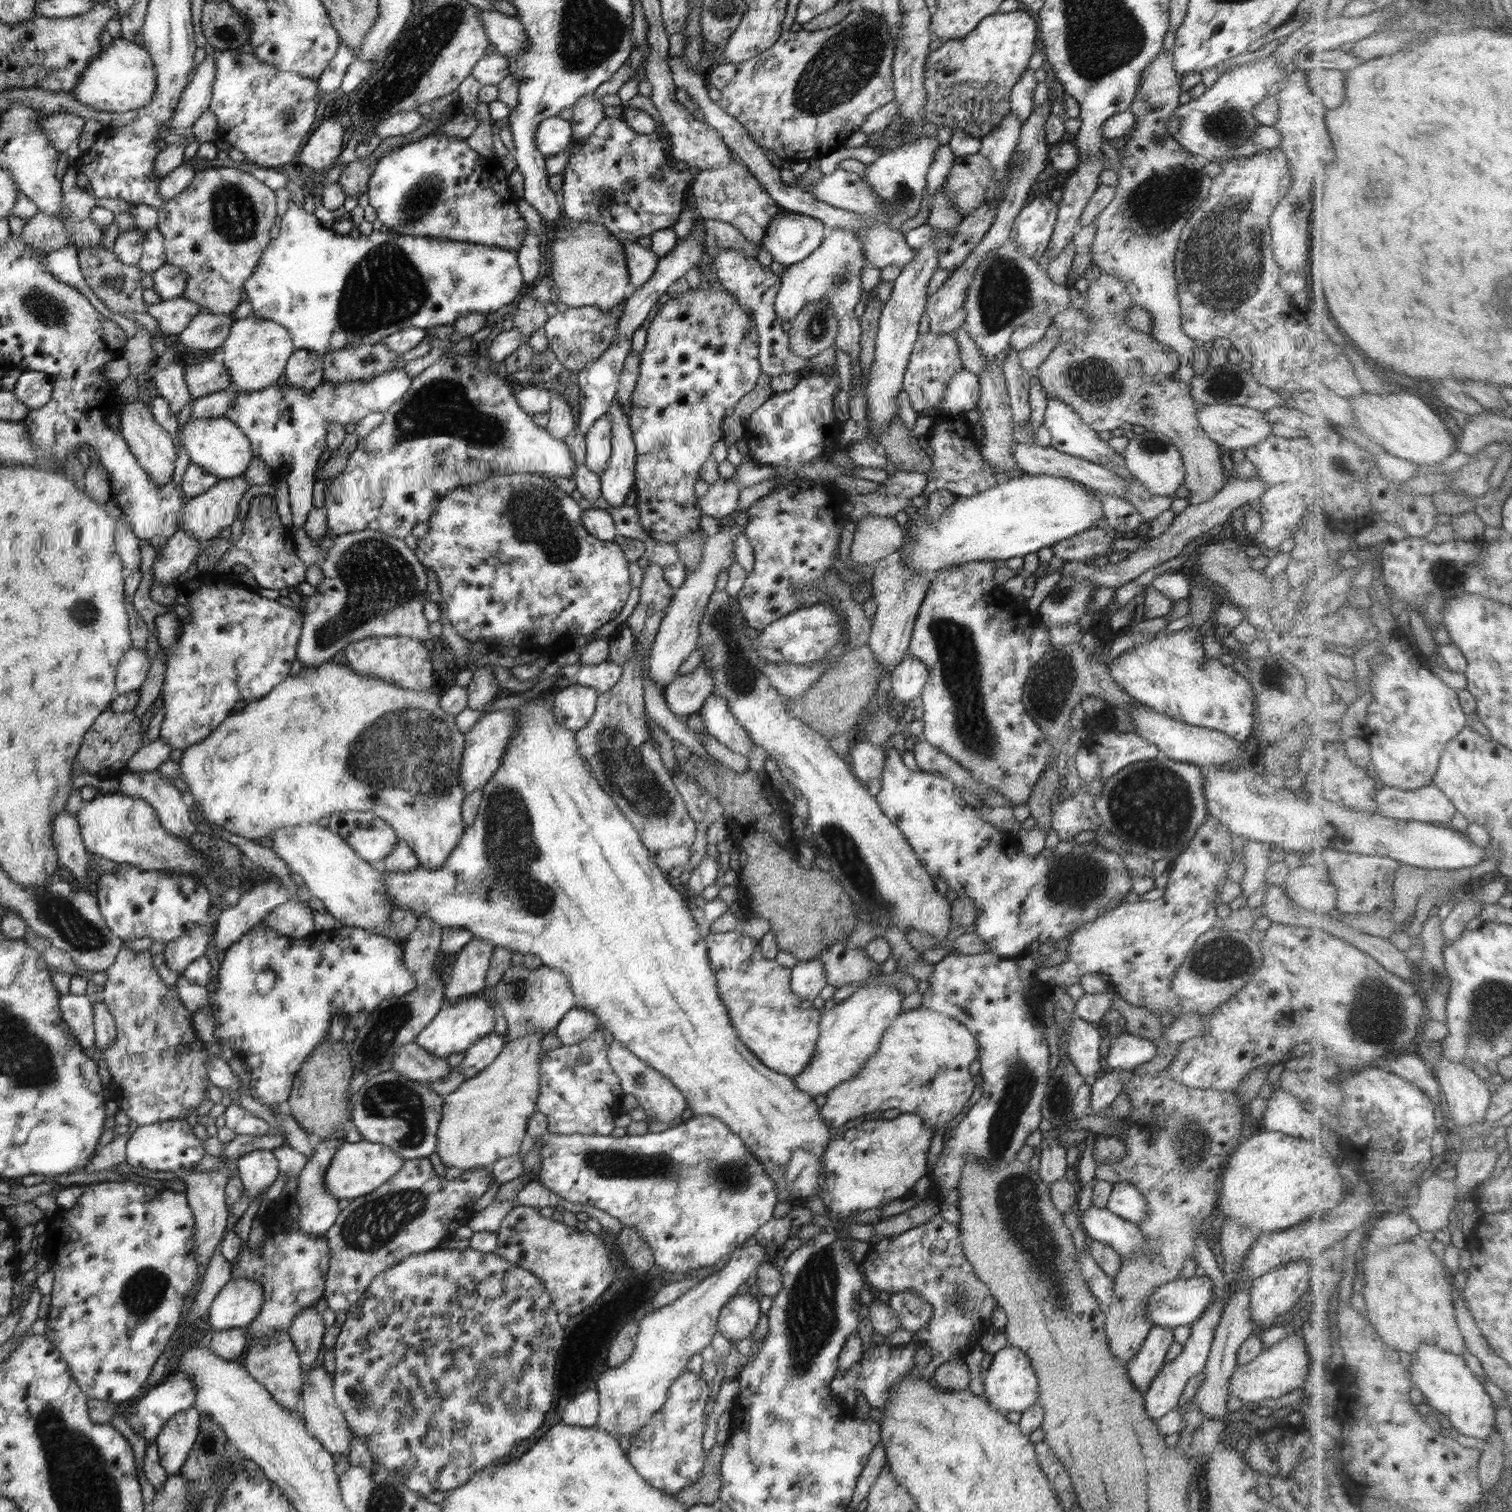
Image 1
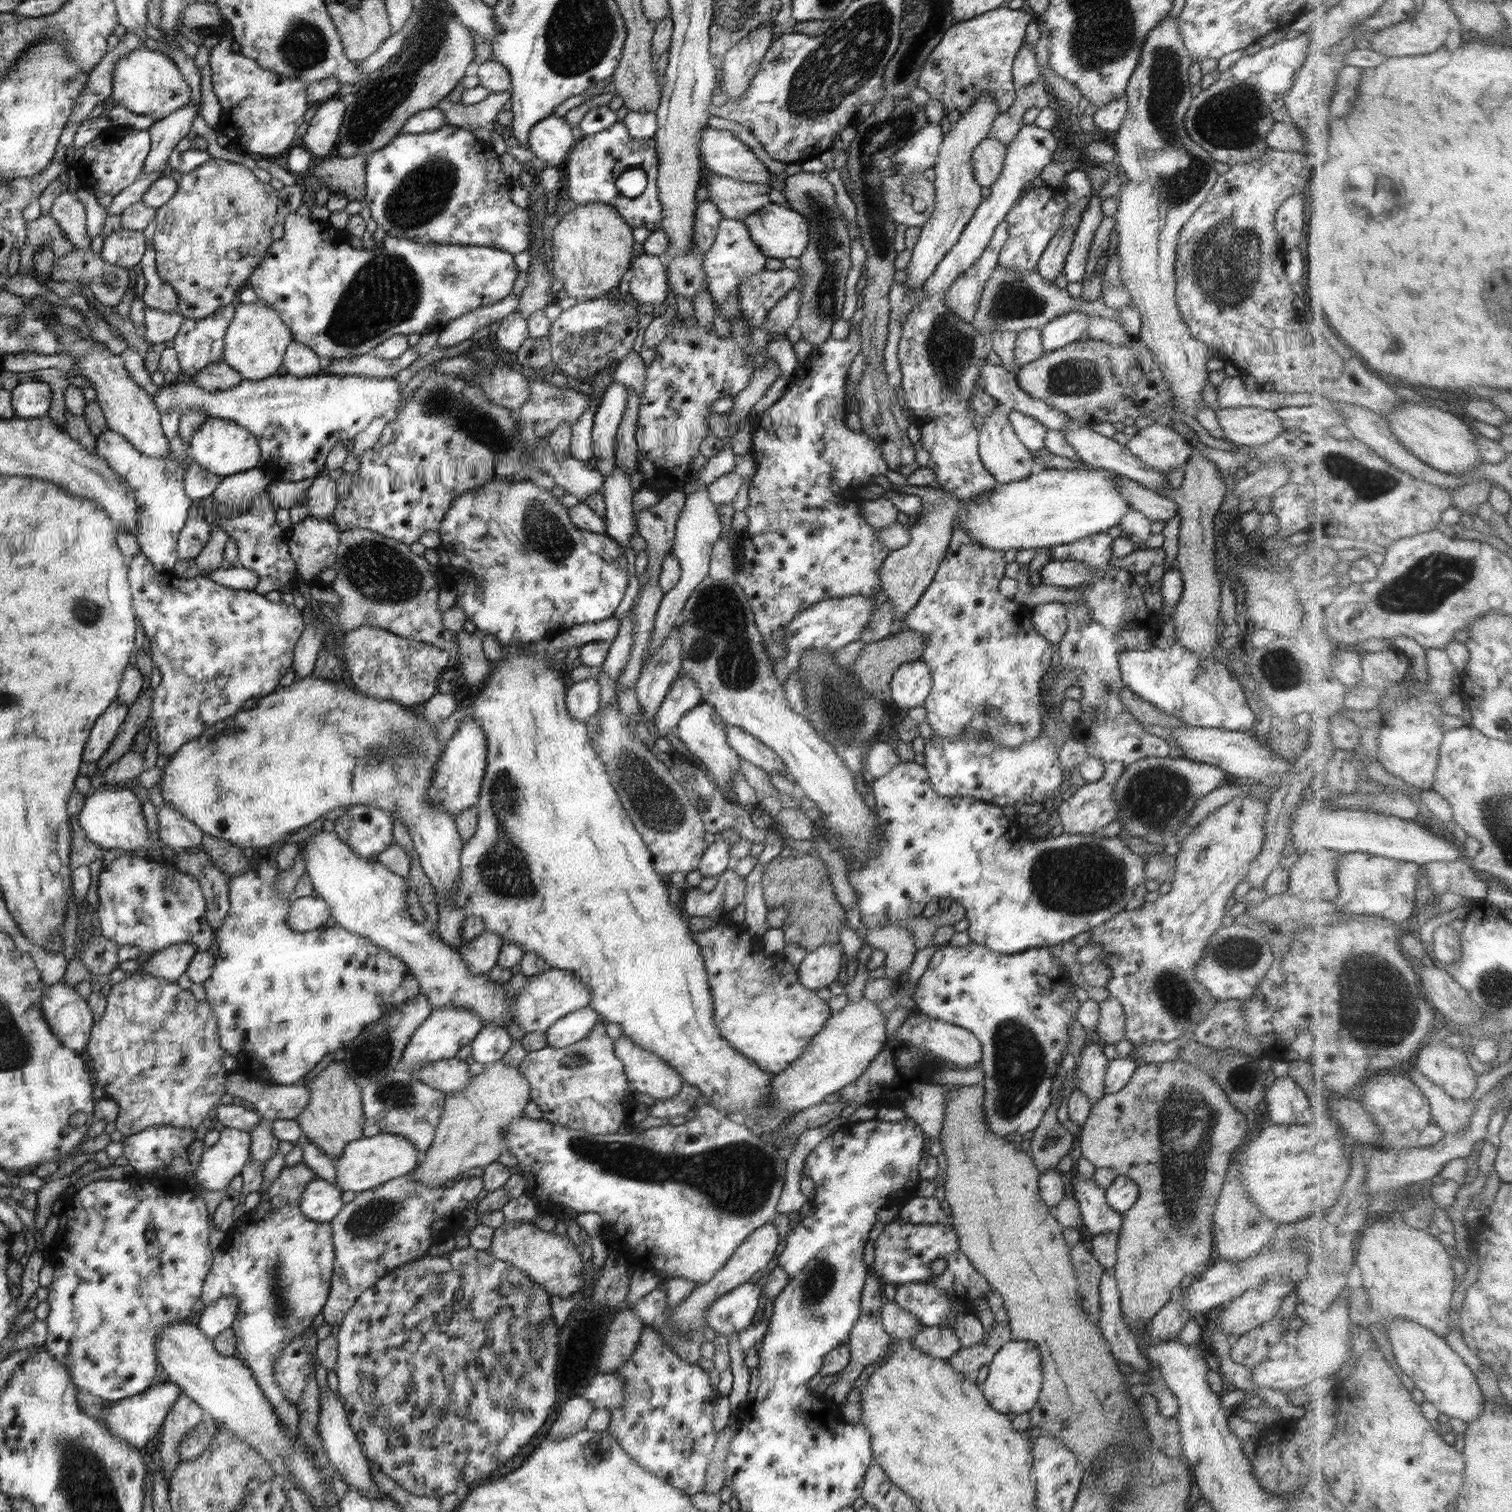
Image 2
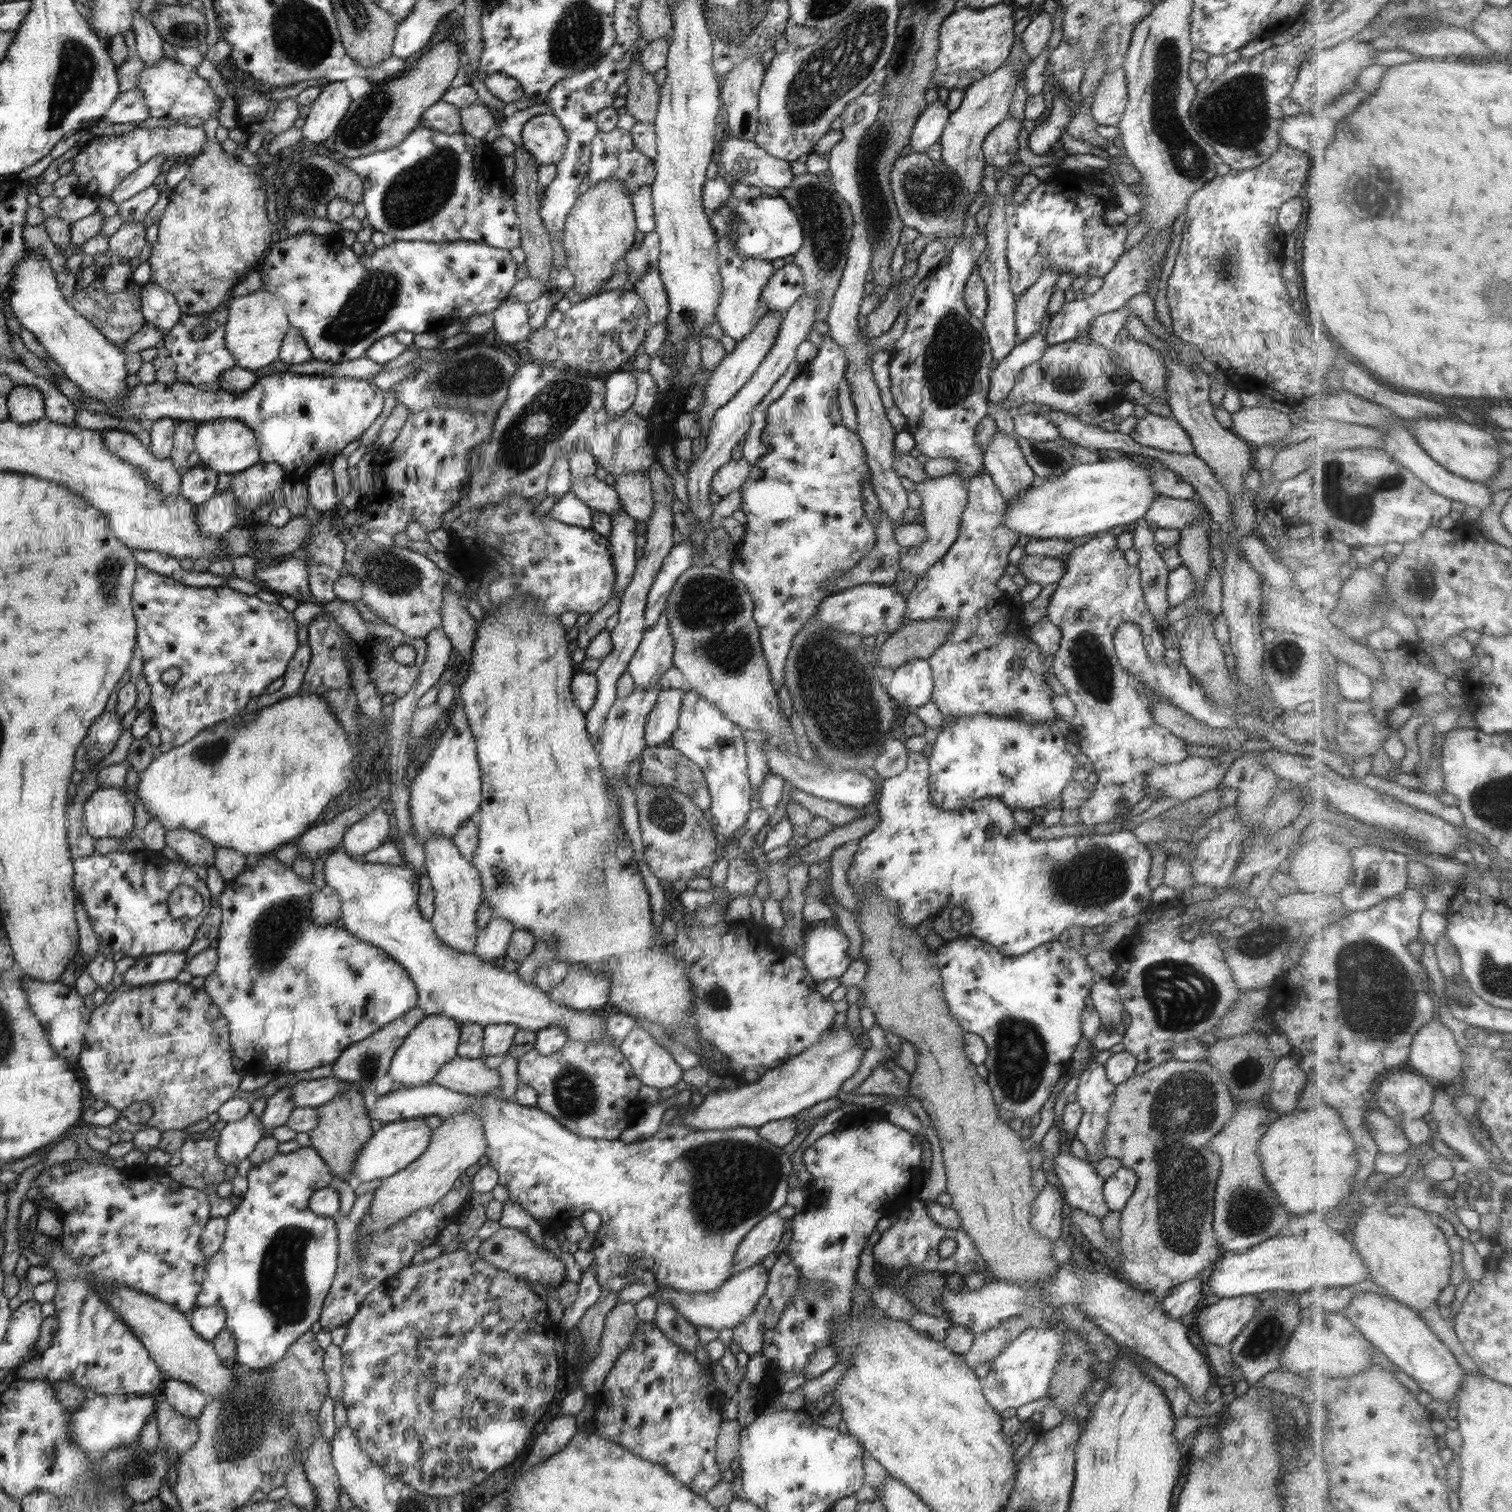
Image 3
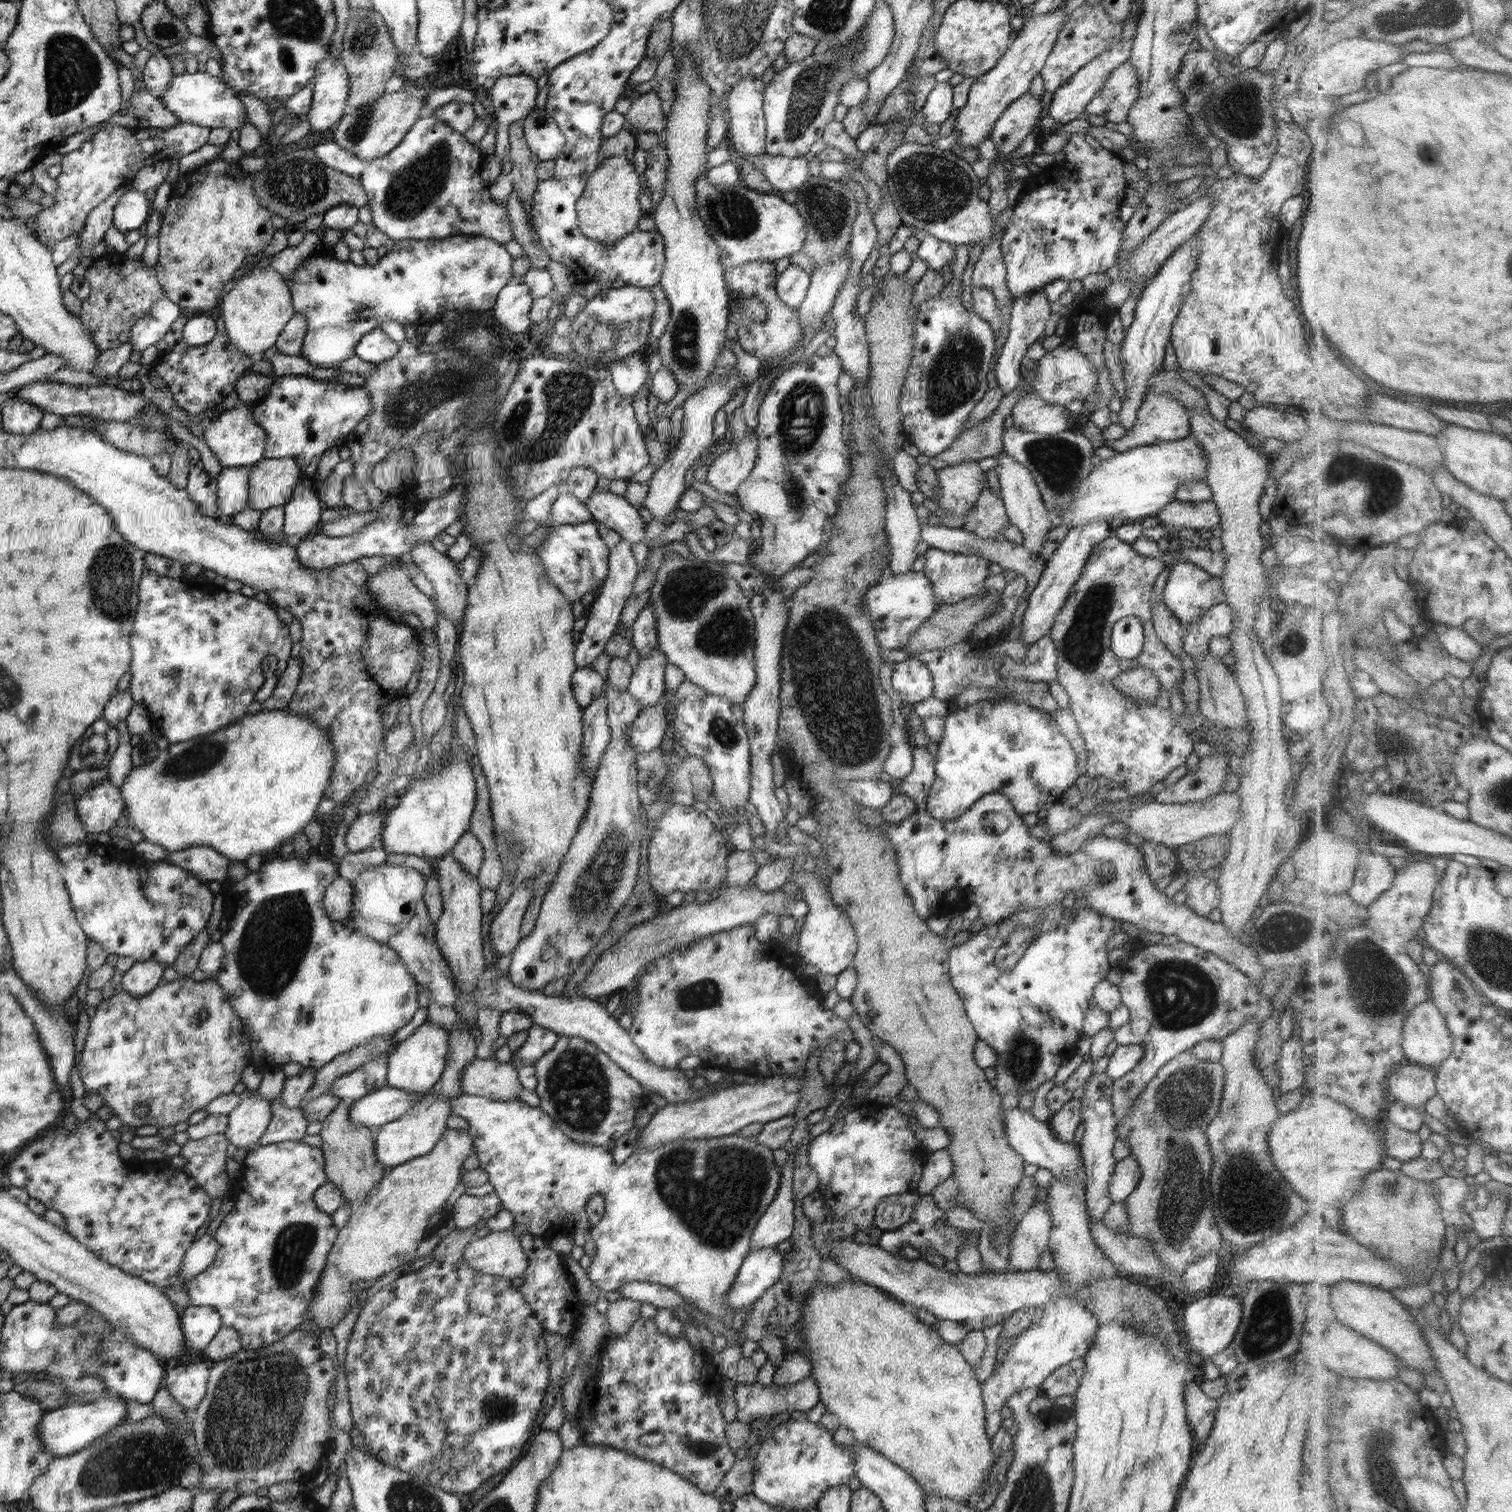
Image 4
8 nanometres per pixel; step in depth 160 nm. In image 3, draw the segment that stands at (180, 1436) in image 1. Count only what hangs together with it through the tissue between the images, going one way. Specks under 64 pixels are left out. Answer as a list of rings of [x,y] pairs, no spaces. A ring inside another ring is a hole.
[[[165,1379],[160,1396],[178,1414],[196,1419],[202,1416],[206,1406],[209,1405],[206,1395],[200,1391],[192,1383],[182,1382],[182,1380]]]

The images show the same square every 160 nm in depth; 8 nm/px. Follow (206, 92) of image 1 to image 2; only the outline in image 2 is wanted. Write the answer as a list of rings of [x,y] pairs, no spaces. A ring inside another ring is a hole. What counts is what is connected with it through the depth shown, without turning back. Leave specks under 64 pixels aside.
[[[189,102],[177,112],[169,114],[160,121],[154,121],[147,129],[151,136],[152,152],[145,158],[143,173],[156,173],[160,168],[168,168],[170,153],[175,146],[187,137],[196,118],[196,107]]]

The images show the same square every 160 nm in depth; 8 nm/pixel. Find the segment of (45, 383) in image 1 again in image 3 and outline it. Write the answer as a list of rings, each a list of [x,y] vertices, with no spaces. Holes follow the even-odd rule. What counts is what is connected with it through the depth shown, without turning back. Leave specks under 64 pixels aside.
[[[15,386],[8,394],[9,419],[12,422],[31,424],[45,418],[42,392],[33,387]]]

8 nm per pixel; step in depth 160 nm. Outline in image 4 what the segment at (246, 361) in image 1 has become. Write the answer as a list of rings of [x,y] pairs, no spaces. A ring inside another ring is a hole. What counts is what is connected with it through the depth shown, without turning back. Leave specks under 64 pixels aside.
[[[249,267],[235,281],[233,288],[223,296],[222,307],[217,312],[225,322],[229,338],[247,355],[257,358],[272,345],[276,345],[282,329],[296,312],[293,306],[292,290],[285,278],[272,267]]]

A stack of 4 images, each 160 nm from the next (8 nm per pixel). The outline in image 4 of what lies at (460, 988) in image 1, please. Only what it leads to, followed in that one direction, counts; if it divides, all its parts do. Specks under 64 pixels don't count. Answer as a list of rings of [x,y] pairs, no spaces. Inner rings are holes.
[[[520,884],[508,903],[494,917],[490,926],[490,938],[493,947],[500,955],[511,954],[520,942],[520,928],[524,914],[531,903],[532,892],[524,884]]]

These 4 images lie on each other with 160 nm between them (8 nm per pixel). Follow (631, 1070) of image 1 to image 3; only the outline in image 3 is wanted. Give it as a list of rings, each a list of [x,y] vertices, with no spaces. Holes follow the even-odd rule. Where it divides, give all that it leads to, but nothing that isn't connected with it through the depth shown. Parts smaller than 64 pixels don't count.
[[[634,1027],[618,1048],[642,1084],[662,1090],[682,1080],[683,1069],[674,1061],[670,1051],[643,1027]]]

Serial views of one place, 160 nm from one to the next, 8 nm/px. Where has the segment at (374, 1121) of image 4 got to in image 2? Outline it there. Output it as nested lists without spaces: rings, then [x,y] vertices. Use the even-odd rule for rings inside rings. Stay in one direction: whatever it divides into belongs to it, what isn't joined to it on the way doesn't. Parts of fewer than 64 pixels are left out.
[[[712,1104],[700,1105],[699,1109],[691,1114],[682,1125],[674,1126],[670,1122],[658,1128],[648,1128],[642,1132],[630,1130],[628,1134],[611,1133],[606,1135],[589,1134],[585,1131],[578,1131],[565,1128],[565,1126],[548,1122],[542,1118],[533,1119],[526,1115],[517,1118],[504,1128],[503,1144],[518,1160],[518,1174],[527,1179],[527,1185],[531,1188],[532,1199],[534,1199],[539,1210],[544,1204],[560,1204],[562,1208],[572,1208],[578,1213],[599,1214],[604,1224],[600,1236],[606,1239],[610,1251],[617,1251],[618,1254],[625,1254],[626,1258],[636,1260],[638,1270],[653,1270],[663,1274],[665,1278],[678,1278],[689,1280],[696,1285],[706,1284],[714,1278],[714,1275],[728,1262],[734,1251],[745,1242],[754,1230],[772,1223],[777,1216],[777,1206],[781,1192],[783,1191],[784,1177],[787,1171],[786,1157],[766,1139],[760,1138],[753,1130],[750,1130],[742,1122],[729,1117],[724,1111],[712,1106]]]

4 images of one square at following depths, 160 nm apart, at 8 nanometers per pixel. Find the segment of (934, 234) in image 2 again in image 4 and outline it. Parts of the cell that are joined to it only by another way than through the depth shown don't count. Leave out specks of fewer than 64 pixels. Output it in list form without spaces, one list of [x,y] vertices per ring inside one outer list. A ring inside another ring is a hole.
[[[1063,2],[1062,6],[1054,11],[1034,14],[1026,19],[1020,34],[1006,49],[996,66],[974,81],[968,93],[968,103],[959,109],[958,117],[954,123],[953,130],[962,132],[962,135],[958,137],[958,144],[964,148],[972,146],[978,150],[978,145],[991,134],[994,123],[1010,106],[1010,103],[1026,94],[1026,91],[1031,90],[1034,77],[1038,76],[1044,68],[1046,59],[1054,49],[1058,35],[1060,35],[1063,25],[1069,17],[1064,13],[1063,5],[1065,3]]]

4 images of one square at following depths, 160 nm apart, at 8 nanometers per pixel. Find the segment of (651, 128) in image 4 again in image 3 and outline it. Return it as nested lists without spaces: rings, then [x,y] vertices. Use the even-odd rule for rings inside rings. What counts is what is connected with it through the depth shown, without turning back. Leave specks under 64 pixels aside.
[[[639,52],[630,65],[626,84],[629,88],[625,96],[627,113],[638,122],[653,124],[657,115],[660,86],[655,77],[639,63]]]

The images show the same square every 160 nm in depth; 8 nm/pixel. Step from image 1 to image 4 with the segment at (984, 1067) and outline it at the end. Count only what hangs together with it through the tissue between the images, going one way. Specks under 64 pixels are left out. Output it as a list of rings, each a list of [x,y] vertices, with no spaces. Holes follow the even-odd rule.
[[[1064,905],[1048,907],[1042,914],[1026,909],[1026,912],[1006,918],[1006,922],[987,926],[960,946],[951,947],[948,957],[950,984],[960,996],[979,1040],[996,1051],[998,1060],[994,1070],[997,1073],[993,1084],[1001,1096],[1016,1092],[1020,1098],[1030,1090],[1036,1091],[1041,1084],[1055,1076],[1062,1062],[1077,1054],[1094,989],[1113,968],[1108,960],[1106,945],[1114,933],[1121,931],[1120,924],[1120,921],[1108,916],[1100,916],[1094,908],[1082,909],[1074,914],[1074,918]],[[1024,927],[1036,929],[1036,937],[1012,970],[1000,970],[994,964],[996,951],[1007,942],[1010,933]]]

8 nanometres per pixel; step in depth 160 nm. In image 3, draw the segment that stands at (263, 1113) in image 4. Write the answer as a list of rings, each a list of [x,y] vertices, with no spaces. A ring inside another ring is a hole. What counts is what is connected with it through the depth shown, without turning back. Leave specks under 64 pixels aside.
[[[250,1111],[244,1118],[227,1123],[219,1132],[216,1152],[218,1158],[226,1164],[227,1169],[233,1171],[238,1163],[251,1154],[264,1137],[262,1127],[263,1122],[260,1116]]]

